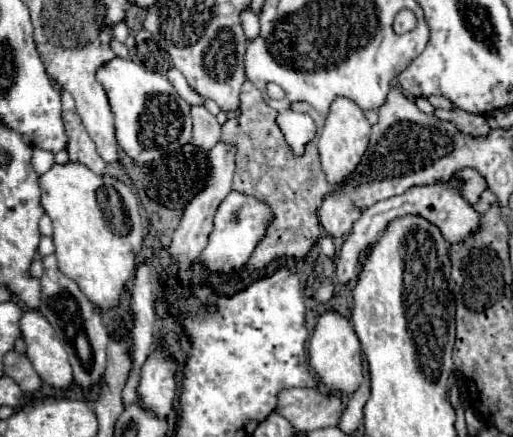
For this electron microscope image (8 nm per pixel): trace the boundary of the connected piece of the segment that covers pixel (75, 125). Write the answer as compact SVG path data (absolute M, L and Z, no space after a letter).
M61 91L63 95L63 121L65 121L65 129L69 135L69 159L73 163L81 163L85 167L89 167L93 173L97 175L107 175L105 171L105 161L101 161L89 133L83 127L81 117L75 111L75 101L67 91Z

